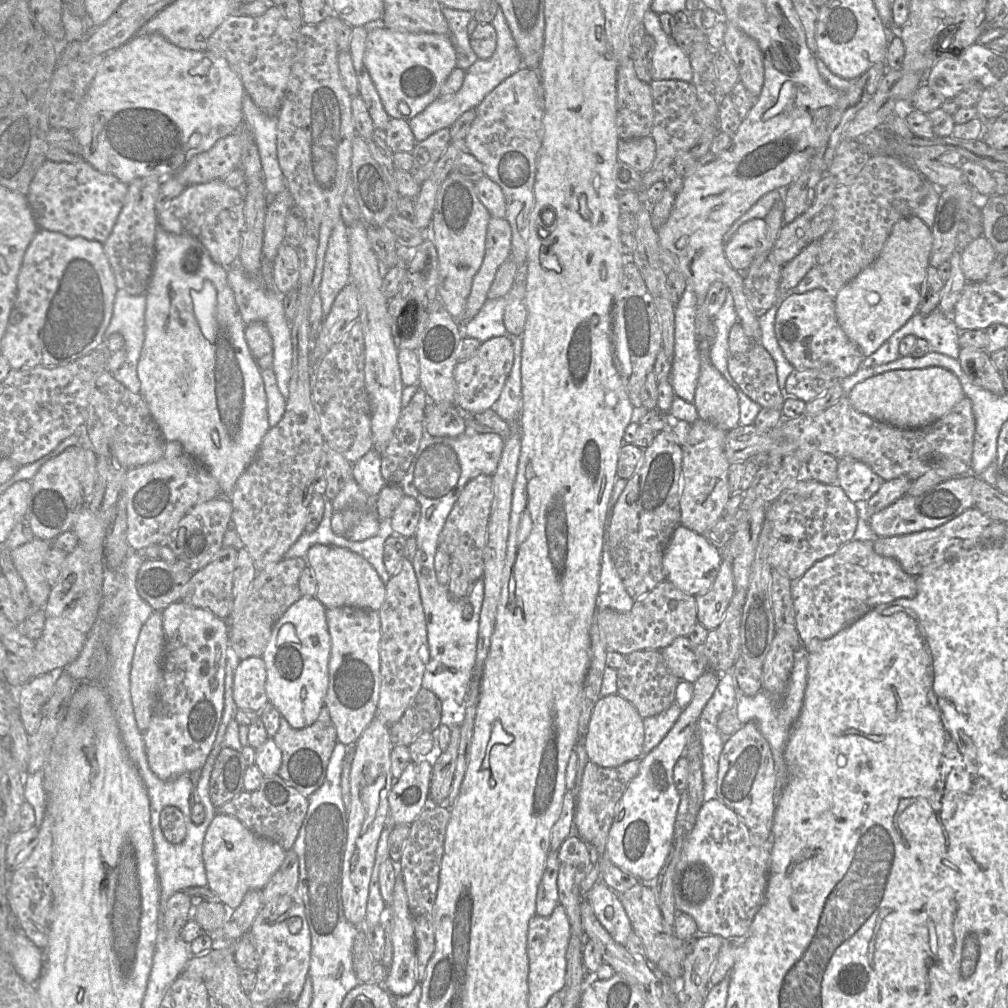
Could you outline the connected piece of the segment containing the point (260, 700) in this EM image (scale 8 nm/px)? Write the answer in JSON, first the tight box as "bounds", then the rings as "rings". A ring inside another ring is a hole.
{"bounds":[232,657,269,712],"rings":[[[262,657],[240,661],[234,673],[232,695],[238,709],[260,712],[269,702],[265,684],[266,667]]]}

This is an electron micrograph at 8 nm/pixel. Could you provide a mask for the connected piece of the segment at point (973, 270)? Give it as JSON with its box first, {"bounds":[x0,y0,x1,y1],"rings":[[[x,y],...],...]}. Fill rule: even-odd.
{"bounds":[961,235,996,282],"rings":[[[983,235],[961,251],[961,269],[967,282],[984,281],[996,258],[996,251]]]}

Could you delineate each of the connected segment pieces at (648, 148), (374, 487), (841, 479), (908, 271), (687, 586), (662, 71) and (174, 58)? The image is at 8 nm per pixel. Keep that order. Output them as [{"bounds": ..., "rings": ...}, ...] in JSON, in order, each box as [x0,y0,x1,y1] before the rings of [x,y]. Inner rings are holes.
[{"bounds":[618,136,656,175],"rings":[[[651,136],[618,141],[618,161],[629,165],[642,175],[652,166],[655,155],[656,145]]]},{"bounds":[353,448,387,497],"rings":[[[372,448],[353,464],[353,477],[370,497],[376,497],[387,484],[381,474],[381,455]]]},{"bounds":[837,457,884,506],"rings":[[[852,457],[838,460],[837,476],[837,484],[858,506],[868,501],[884,482],[867,464]]]},{"bounds":[835,215,932,357],"rings":[[[915,215],[897,221],[876,260],[864,268],[838,292],[835,298],[835,312],[838,323],[847,337],[854,342],[865,357],[871,356],[893,333],[899,330],[917,312],[922,298],[922,284],[925,280],[932,249],[931,229]]]},{"bounds":[663,524,722,596],"rings":[[[680,524],[674,531],[664,553],[663,569],[666,580],[683,592],[697,596],[706,593],[718,575],[722,561],[722,551],[707,539]]]},{"bounds":[642,10,693,82],"rings":[[[648,10],[642,21],[646,33],[655,41],[655,51],[652,58],[652,80],[682,80],[691,82],[693,71],[689,56],[674,42],[672,37],[663,31],[659,14]]]},{"bounds":[72,34,246,185],"rings":[[[160,34],[136,35],[118,49],[105,54],[105,59],[99,67],[80,105],[78,125],[72,132],[81,146],[84,161],[88,162],[96,170],[110,174],[127,185],[134,179],[145,176],[156,176],[163,180],[166,177],[175,177],[193,156],[209,150],[219,139],[236,131],[244,121],[242,100],[245,94],[246,91],[241,78],[231,68],[226,59],[207,50],[193,51],[179,48]],[[204,59],[211,61],[211,68],[208,73],[205,76],[190,75],[189,71]],[[110,158],[116,158],[117,165],[112,165]]]}]

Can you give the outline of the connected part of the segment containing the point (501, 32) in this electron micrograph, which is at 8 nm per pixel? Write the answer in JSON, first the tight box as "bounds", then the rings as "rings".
{"bounds":[408,7,526,143],"rings":[[[500,7],[491,24],[497,35],[497,44],[493,55],[488,59],[477,59],[465,71],[463,84],[455,94],[439,96],[421,113],[408,120],[408,124],[417,143],[427,139],[440,129],[450,128],[464,112],[475,109],[502,81],[516,73],[520,68],[526,68],[523,66],[515,40]]]}

